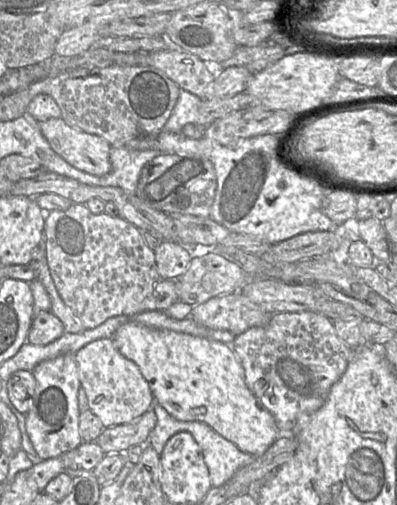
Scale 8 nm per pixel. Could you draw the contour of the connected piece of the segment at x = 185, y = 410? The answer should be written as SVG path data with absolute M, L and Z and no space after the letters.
M132 320L122 324L112 340L116 349L138 366L154 399L177 420L206 423L241 451L255 457L264 454L280 436L273 415L248 388L242 364L230 345L201 336L147 327Z

